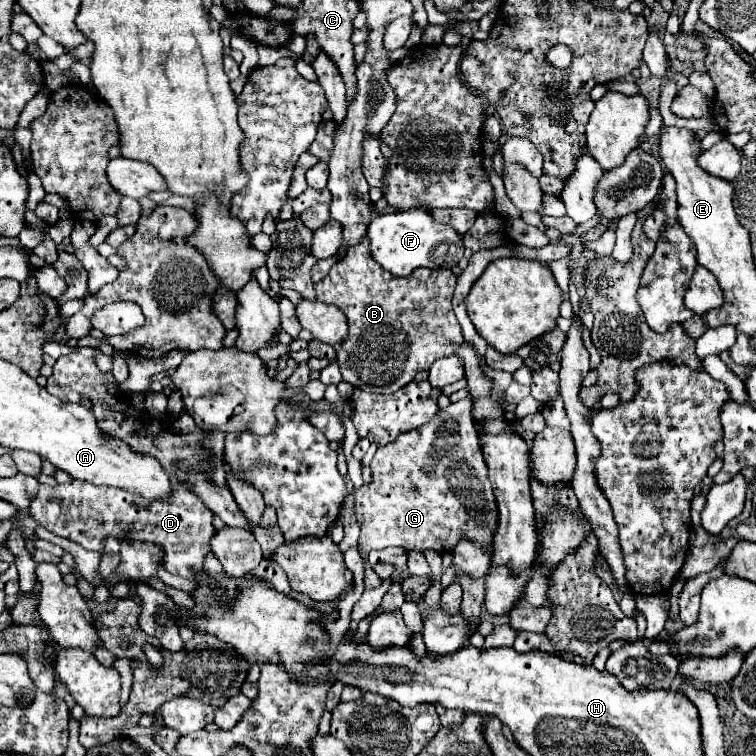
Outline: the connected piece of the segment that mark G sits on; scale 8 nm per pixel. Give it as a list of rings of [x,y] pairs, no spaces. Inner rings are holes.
[[[471,398],[459,400],[455,404],[449,404],[445,410],[439,410],[429,424],[401,434],[389,446],[381,446],[377,450],[377,454],[373,456],[371,466],[369,466],[371,472],[373,472],[371,484],[365,484],[359,490],[355,490],[355,516],[357,516],[359,526],[361,526],[361,538],[359,538],[359,544],[357,544],[359,552],[369,554],[371,550],[381,550],[381,548],[387,548],[387,546],[399,546],[403,550],[419,550],[419,552],[431,548],[431,550],[437,550],[437,552],[443,554],[443,552],[451,552],[453,546],[457,544],[457,540],[463,534],[469,536],[469,538],[473,538],[477,544],[491,544],[493,542],[493,530],[497,526],[497,504],[495,504],[495,496],[493,496],[493,490],[491,490],[491,484],[489,484],[489,478],[487,478],[487,466],[485,466],[485,458],[483,458],[483,452],[481,452],[479,434],[477,434],[471,410],[473,410]]]

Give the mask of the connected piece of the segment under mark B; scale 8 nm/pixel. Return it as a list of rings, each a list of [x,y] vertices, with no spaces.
[[[363,236],[359,244],[351,246],[347,256],[337,266],[333,266],[321,282],[315,284],[317,300],[339,306],[349,320],[349,336],[337,350],[337,364],[341,368],[343,380],[353,384],[355,388],[369,392],[397,392],[399,388],[409,384],[417,372],[429,370],[429,366],[437,358],[455,354],[455,350],[463,344],[461,326],[451,310],[455,282],[457,280],[449,268],[419,268],[409,276],[387,274],[371,258],[367,236]]]

